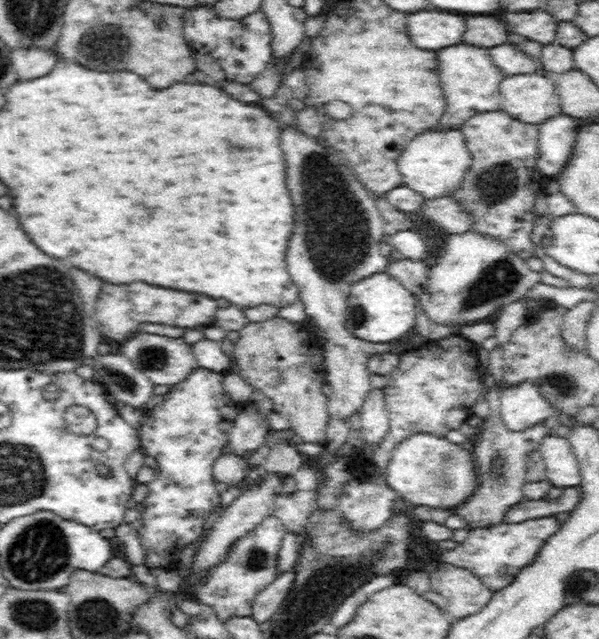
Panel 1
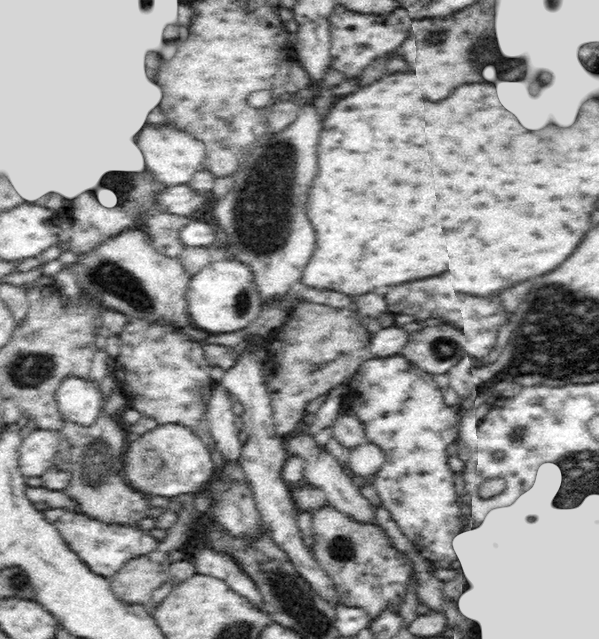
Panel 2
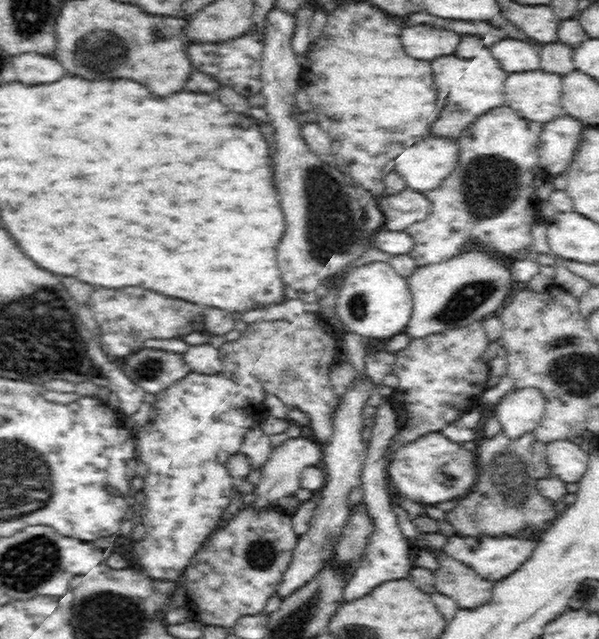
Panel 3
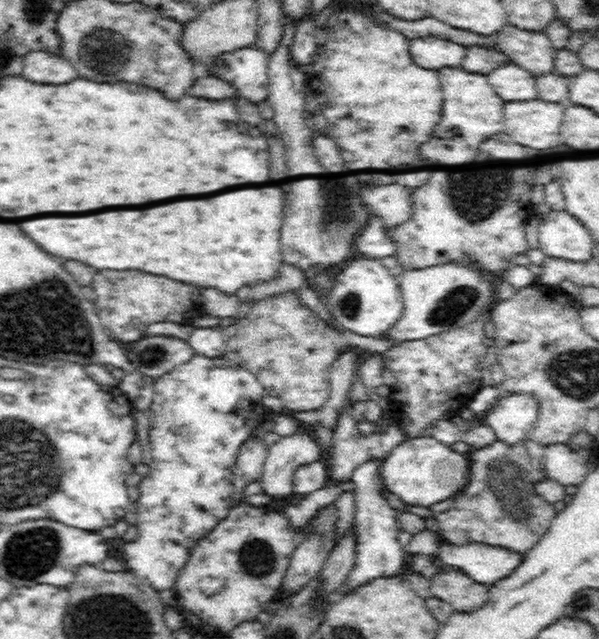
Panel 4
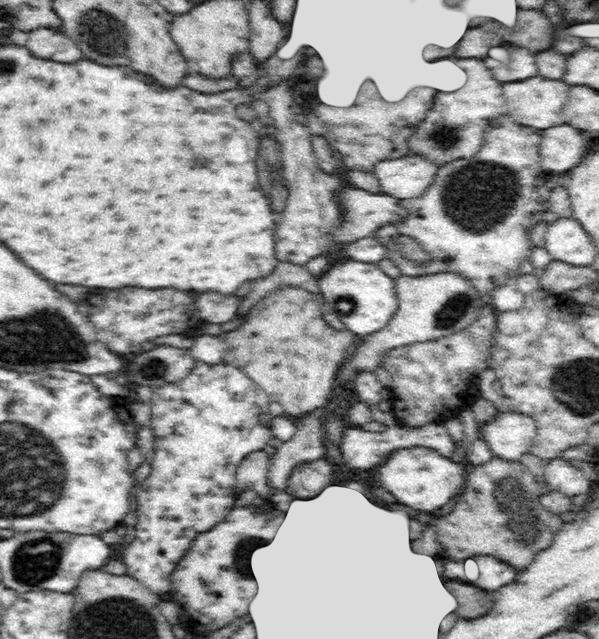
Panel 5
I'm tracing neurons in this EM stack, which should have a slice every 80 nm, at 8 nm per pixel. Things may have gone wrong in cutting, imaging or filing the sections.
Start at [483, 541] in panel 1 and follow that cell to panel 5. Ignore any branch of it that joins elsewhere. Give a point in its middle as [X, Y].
[487, 574]

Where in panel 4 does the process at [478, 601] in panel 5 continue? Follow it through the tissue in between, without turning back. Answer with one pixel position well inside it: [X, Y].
[453, 587]

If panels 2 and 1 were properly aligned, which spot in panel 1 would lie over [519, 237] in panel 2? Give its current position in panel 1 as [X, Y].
[80, 225]

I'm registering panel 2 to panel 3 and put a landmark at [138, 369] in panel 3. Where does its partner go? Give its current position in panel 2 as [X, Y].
[454, 351]

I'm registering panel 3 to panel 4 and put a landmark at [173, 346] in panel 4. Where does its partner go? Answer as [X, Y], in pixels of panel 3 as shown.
[169, 363]

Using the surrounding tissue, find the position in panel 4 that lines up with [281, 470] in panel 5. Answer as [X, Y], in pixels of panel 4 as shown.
[281, 468]

